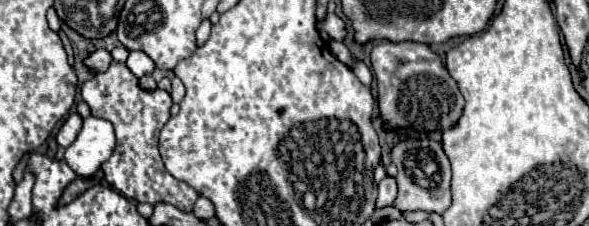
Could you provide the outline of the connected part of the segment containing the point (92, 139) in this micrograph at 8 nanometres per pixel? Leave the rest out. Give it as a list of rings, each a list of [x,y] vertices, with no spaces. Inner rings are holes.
[[[90,115],[84,119],[82,131],[78,133],[76,141],[66,149],[64,159],[76,175],[92,177],[112,155],[114,145],[116,139],[112,123]]]

